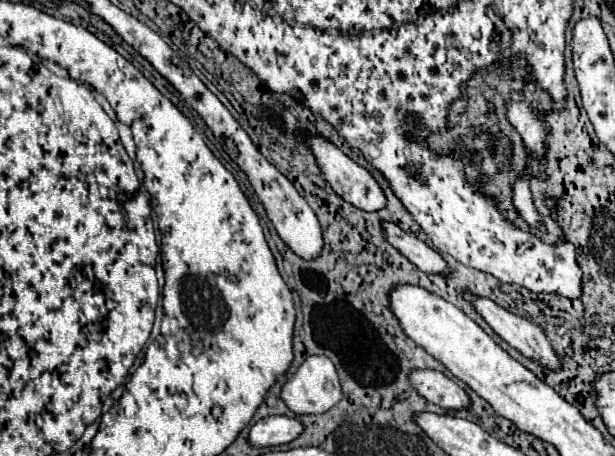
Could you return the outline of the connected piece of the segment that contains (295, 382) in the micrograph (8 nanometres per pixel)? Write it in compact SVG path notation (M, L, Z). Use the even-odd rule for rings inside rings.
M308 356L282 386L282 400L296 414L322 414L342 400L342 388L332 360Z

